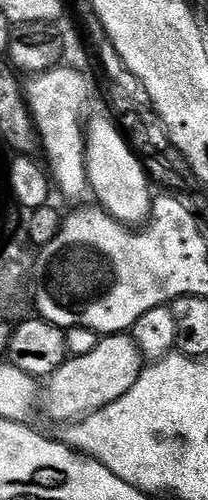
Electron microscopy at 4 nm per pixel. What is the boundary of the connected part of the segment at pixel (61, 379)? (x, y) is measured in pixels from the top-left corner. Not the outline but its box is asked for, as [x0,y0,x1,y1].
[37,333,144,422]

